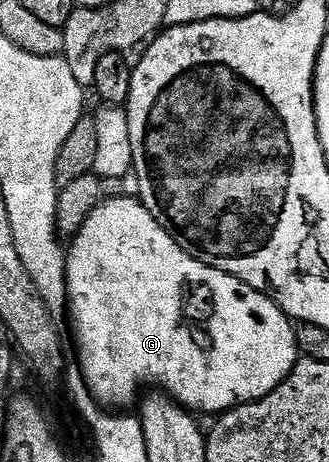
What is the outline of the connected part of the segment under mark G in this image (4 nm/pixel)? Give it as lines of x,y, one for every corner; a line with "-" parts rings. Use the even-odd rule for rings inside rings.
118,197
119,199
104,198
93,213
89,213
89,221
81,225
81,229
70,240
67,252
67,299
71,302
71,327
75,330
75,343
79,346
79,367
78,370
91,391
95,402
107,409
127,409
135,398
138,400
139,386
142,383
152,383
152,388
162,389
170,398
174,399
180,407
186,407
192,413
199,411
215,411
222,413
230,411
233,407
239,407
243,403
252,403
269,394
285,377
295,368
301,356
299,346
295,340
295,328
292,320
282,311
267,295
262,295
257,289
245,285
237,277
229,273
221,273
221,269
213,269
197,257
185,253
173,237
160,225
153,213
145,209
145,205
135,197

